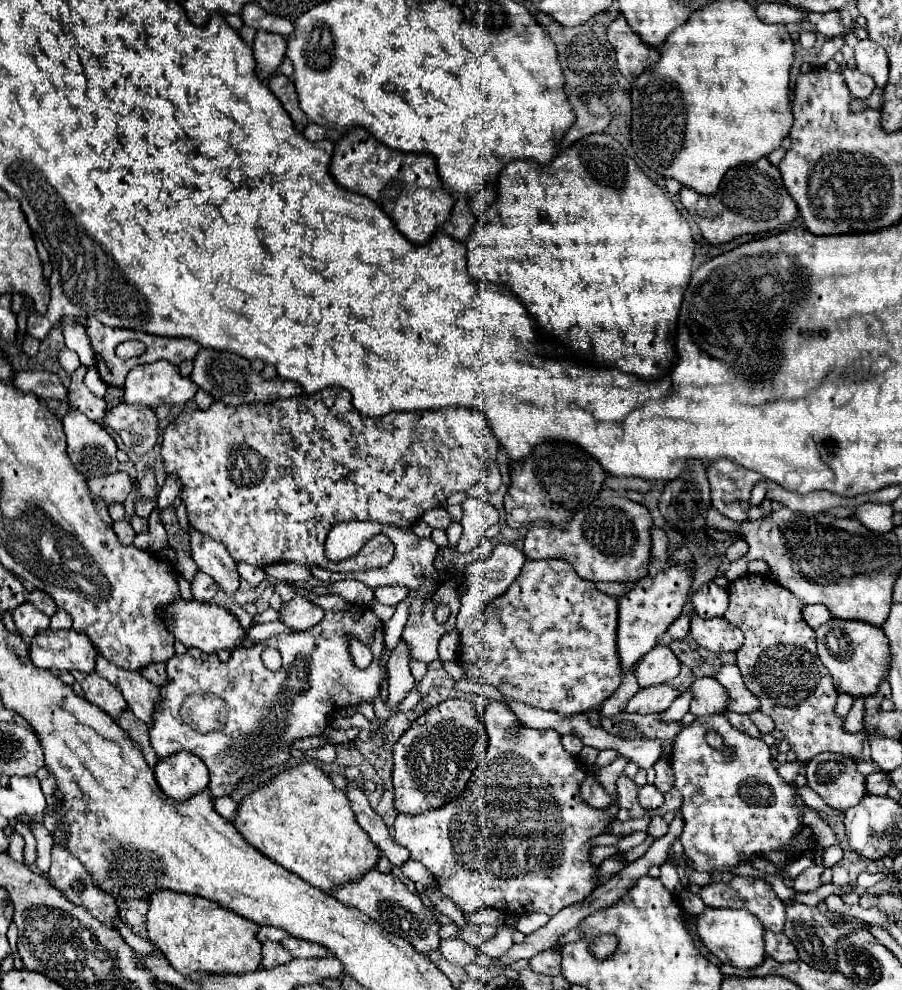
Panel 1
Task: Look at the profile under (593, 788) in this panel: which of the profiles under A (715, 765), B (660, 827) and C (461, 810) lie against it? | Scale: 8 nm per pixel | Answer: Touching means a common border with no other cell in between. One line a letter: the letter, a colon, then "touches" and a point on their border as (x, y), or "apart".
A: apart
B: apart
C: touches (582, 796)

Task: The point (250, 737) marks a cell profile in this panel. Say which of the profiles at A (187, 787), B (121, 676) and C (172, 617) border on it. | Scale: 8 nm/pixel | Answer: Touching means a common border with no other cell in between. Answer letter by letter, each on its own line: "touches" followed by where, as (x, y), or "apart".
A: touches (194, 755)
B: touches (156, 706)
C: touches (202, 650)

